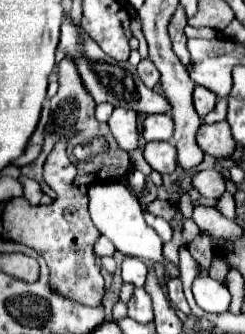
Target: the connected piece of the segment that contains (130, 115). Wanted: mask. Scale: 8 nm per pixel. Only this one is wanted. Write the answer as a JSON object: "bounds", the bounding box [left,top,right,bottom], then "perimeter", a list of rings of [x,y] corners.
{"bounds":[107,108,139,148],"perimeter":[[[115,108],[113,110],[107,124],[109,124],[119,146],[137,148],[139,134],[137,134],[137,122],[135,120],[137,120],[137,114],[133,110],[127,110],[127,108]]]}

